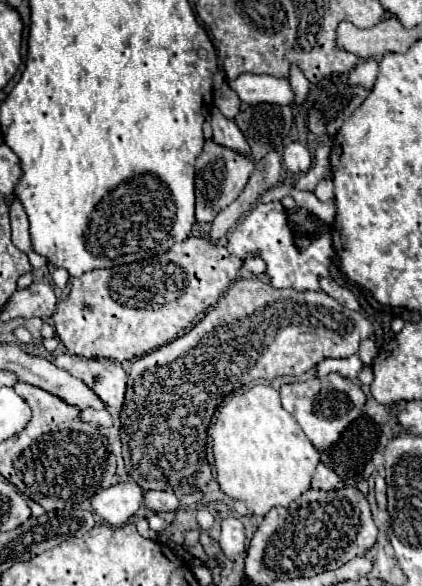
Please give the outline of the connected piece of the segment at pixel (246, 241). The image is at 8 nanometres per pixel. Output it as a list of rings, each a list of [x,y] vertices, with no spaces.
[[[280,202],[270,204],[258,204],[254,210],[248,212],[248,216],[232,230],[228,236],[228,252],[238,258],[248,258],[258,254],[266,262],[266,276],[270,278],[270,284],[274,288],[292,288],[292,290],[320,290],[318,280],[324,276],[330,276],[328,266],[334,256],[332,248],[332,236],[330,230],[324,230],[322,234],[310,234],[310,244],[306,248],[298,248],[294,242],[294,230],[290,228],[288,214]]]

